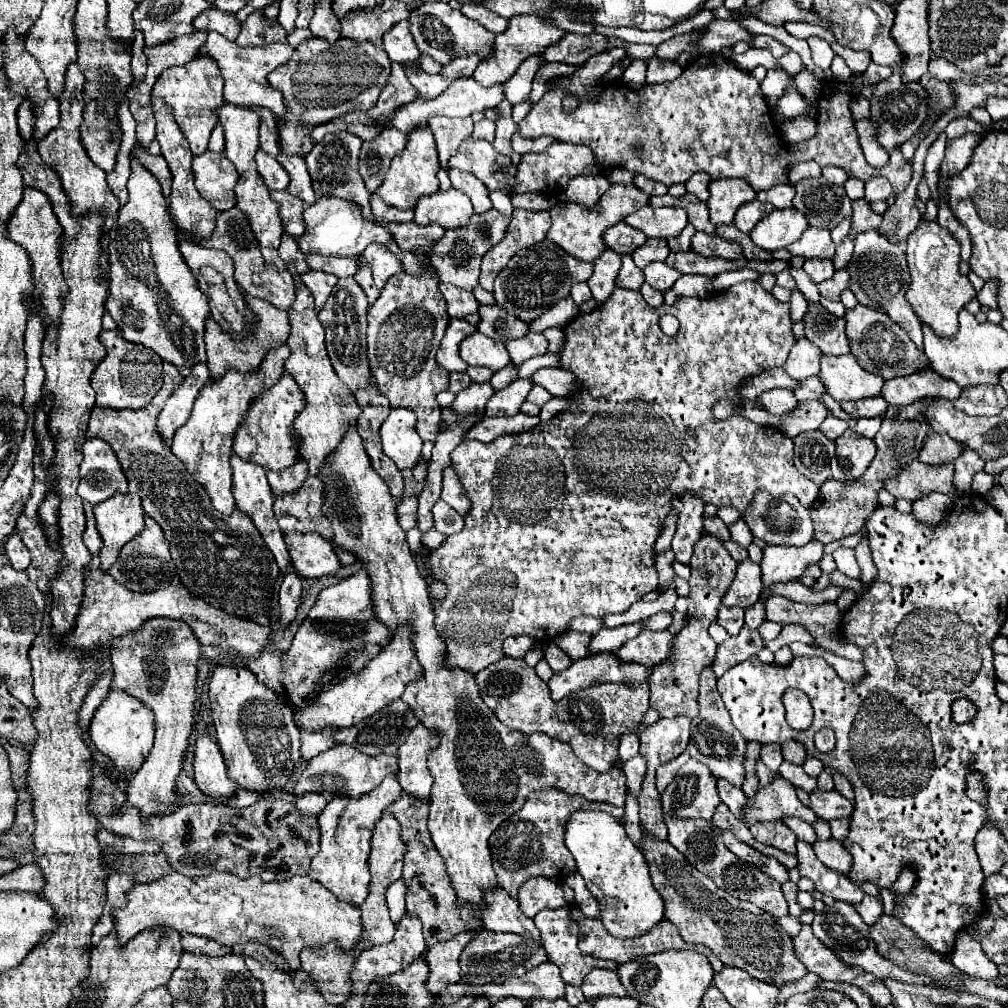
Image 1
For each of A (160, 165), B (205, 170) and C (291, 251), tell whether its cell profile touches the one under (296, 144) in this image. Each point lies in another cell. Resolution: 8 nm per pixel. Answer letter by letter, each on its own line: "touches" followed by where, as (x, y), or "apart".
A: apart
B: apart
C: apart

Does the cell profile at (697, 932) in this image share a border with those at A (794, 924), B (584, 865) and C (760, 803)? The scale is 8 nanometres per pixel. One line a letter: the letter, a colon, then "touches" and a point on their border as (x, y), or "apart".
A: touches (783, 928)
B: touches (652, 883)
C: apart

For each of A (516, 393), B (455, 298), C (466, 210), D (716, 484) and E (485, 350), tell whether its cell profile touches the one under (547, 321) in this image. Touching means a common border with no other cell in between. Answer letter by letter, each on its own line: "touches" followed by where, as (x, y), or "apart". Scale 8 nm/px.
A: apart
B: apart
C: apart
D: touches (570, 319)
E: apart

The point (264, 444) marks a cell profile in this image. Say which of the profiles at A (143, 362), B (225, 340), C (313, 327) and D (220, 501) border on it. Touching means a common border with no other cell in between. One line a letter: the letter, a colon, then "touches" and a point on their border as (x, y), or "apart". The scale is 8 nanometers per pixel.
A: apart
B: apart
C: touches (299, 412)
D: touches (248, 407)

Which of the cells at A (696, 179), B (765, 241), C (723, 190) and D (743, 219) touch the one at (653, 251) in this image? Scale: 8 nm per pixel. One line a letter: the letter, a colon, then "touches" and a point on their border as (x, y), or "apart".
A: apart
B: apart
C: apart
D: apart

